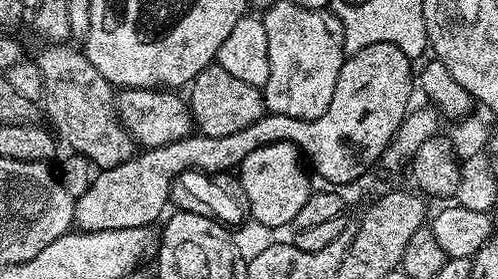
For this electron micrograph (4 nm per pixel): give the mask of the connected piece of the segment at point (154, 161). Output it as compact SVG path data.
M375 42L375 46L367 46L367 50L359 50L359 54L346 56L345 65L339 70L339 82L335 82L335 94L331 94L331 106L327 106L319 118L283 122L280 116L266 114L244 130L223 134L223 138L190 134L167 146L138 151L133 159L114 168L100 169L87 194L76 197L74 225L82 232L131 230L156 225L156 220L162 219L165 204L167 208L170 203L169 187L179 174L192 168L210 174L229 172L232 168L234 171L240 169L243 158L247 158L251 150L275 142L294 144L311 168L313 163L312 171L317 171L326 180L326 185L361 180L364 172L380 161L381 151L391 142L410 111L413 88L415 92L415 68L413 72L409 64L412 64L411 57L403 54L399 46L391 46L391 42Z

